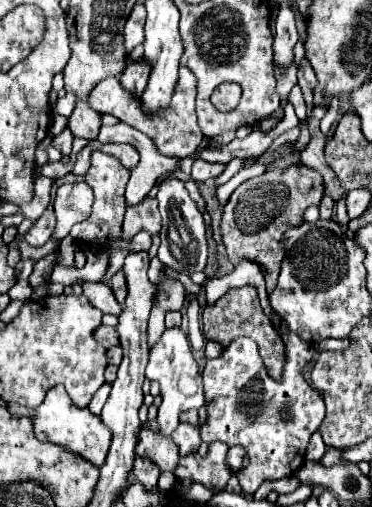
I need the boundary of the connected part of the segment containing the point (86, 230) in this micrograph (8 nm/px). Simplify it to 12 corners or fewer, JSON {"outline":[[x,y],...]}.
{"outline":[[92,154],[90,170],[52,184],[86,182],[94,190],[88,220],[70,236],[110,244],[122,234],[124,188],[130,172],[116,158]]}

